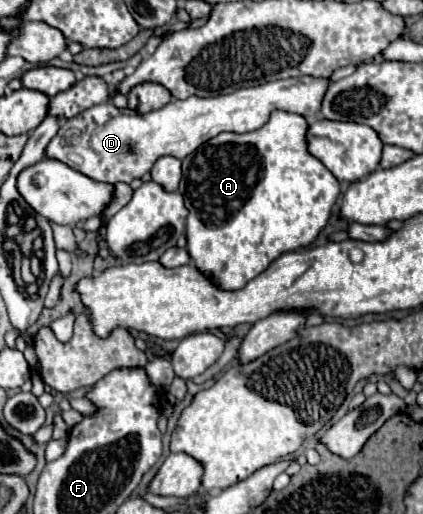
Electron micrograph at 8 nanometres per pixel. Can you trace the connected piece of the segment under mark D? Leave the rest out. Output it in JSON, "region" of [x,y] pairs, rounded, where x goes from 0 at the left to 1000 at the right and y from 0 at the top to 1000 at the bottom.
{"region":[[[695,150],[605,169],[572,169],[544,185],[492,193],[407,193],[383,212],[355,216],[345,224],[307,212],[274,212],[255,196],[222,204],[170,232],[156,232],[132,267],[109,286],[109,305],[147,313],[222,352],[307,356],[312,348],[350,337],[374,305],[407,302],[435,309],[515,259],[591,259],[615,251],[638,232],[643,212],[704,220],[728,232],[757,220],[761,189],[771,185],[775,165],[780,154],[771,150]]]}

